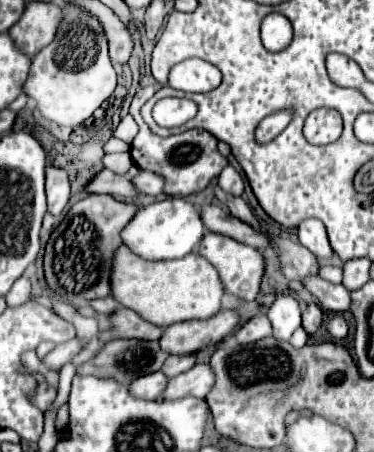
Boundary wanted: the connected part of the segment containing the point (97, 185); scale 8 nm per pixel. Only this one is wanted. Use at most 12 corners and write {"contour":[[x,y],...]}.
{"contour":[[110,169],[98,171],[86,193],[140,199],[128,175]]}

